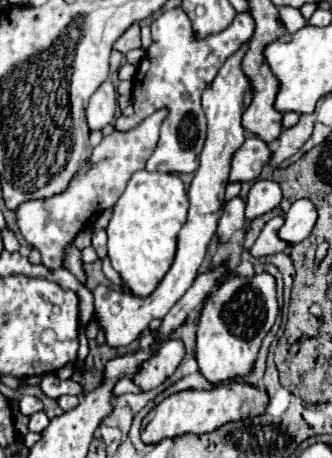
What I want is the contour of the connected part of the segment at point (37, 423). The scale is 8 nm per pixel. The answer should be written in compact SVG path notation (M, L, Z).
M45 412L33 414L33 416L29 418L29 424L27 424L29 432L43 432L47 426L49 426L49 418L47 418Z

